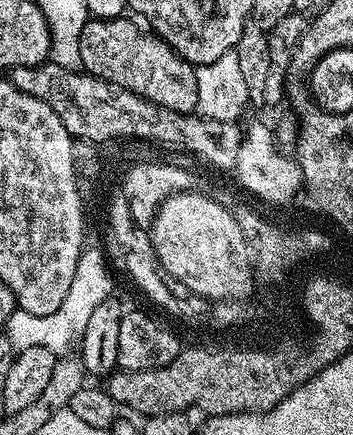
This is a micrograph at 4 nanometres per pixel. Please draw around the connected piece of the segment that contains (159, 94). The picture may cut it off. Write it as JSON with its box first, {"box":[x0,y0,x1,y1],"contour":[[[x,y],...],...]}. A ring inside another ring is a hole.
{"box":[80,16,197,113],"contour":[[[128,16],[112,19],[92,18],[85,24],[80,37],[83,73],[93,74],[119,90],[128,90],[170,112],[197,113],[196,67],[178,56],[178,52],[174,52],[174,48],[170,48],[170,44],[166,44],[156,34],[147,29],[139,30],[131,20],[133,21]]]}

